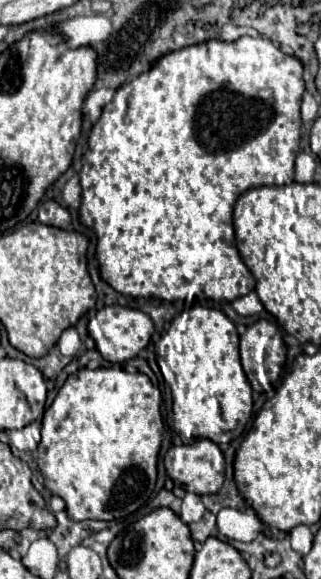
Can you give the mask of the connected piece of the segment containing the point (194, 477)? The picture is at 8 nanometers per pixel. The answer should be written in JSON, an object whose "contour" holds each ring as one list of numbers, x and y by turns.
{"contour":[[210,440,174,445,164,456,168,476,194,494,216,494,224,482,224,456]]}

